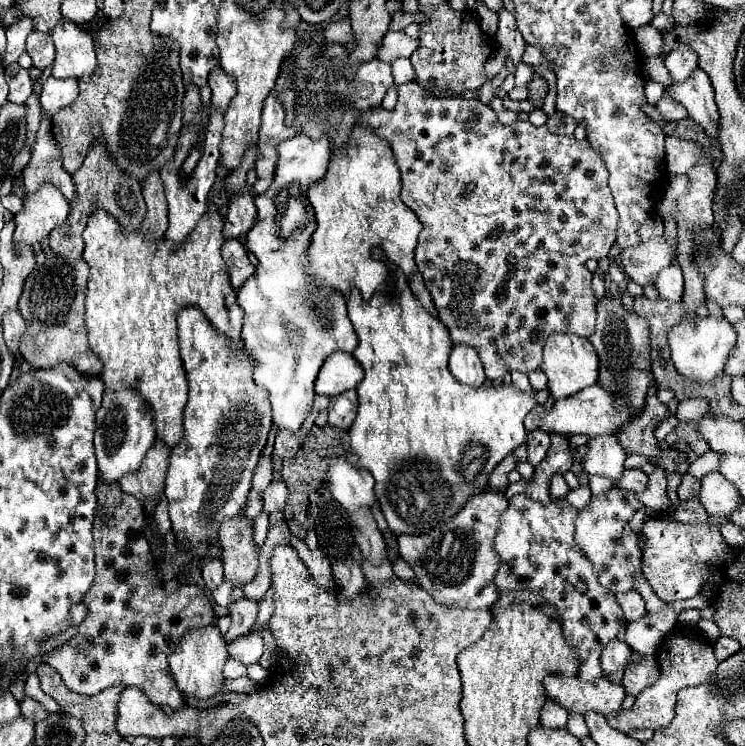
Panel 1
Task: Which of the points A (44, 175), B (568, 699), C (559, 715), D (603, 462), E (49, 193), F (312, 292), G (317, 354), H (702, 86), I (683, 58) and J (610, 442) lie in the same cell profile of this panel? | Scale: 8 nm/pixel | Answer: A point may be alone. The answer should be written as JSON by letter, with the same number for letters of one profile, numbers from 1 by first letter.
{"A":1,"B":2,"C":3,"D":4,"E":5,"F":6,"G":6,"H":7,"I":8,"J":4}

